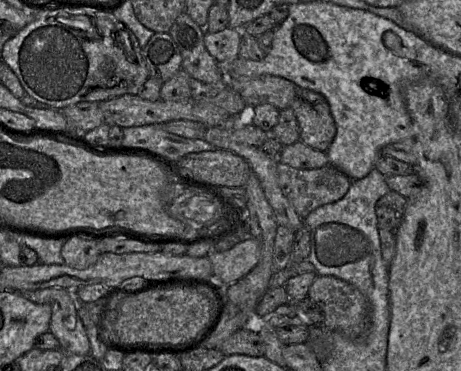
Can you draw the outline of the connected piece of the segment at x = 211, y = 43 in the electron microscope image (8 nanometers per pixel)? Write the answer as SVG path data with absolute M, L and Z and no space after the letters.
M230 26L216 33L207 32L204 44L207 51L219 62L231 62L239 57L242 31Z

